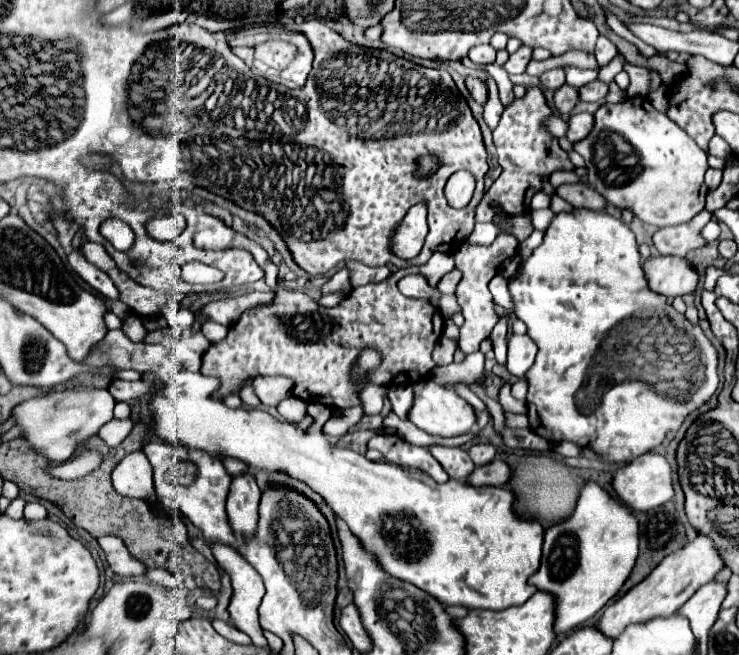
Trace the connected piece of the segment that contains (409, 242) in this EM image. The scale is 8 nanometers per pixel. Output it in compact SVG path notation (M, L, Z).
M420 202L408 210L406 218L400 222L394 234L394 244L392 244L394 254L398 254L404 260L410 260L416 254L420 254L424 246L424 238L428 234L426 214L428 214L426 202Z

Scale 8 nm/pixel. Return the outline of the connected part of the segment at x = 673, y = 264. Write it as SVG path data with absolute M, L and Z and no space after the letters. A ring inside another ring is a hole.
M656 256L646 260L644 268L648 288L666 298L676 298L694 292L698 284L698 274L684 258L676 256Z

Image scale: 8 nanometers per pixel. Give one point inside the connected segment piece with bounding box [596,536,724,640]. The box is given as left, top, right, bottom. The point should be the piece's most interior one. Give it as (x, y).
(678, 576)

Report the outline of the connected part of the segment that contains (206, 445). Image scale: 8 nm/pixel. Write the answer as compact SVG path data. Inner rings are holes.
M180 370L178 378L155 392L150 402L154 432L174 446L200 448L216 458L226 454L252 468L284 470L292 478L304 480L326 498L364 548L374 552L386 574L414 584L446 606L504 610L524 604L536 592L528 586L528 578L540 566L544 530L538 522L520 520L512 512L514 494L508 488L474 488L456 480L438 484L424 472L390 462L372 462L352 450L336 448L322 432L332 412L322 404L308 406L314 424L302 432L264 410L226 408L220 400L210 398L216 390L218 380ZM400 512L414 516L414 528L428 540L426 552L412 560L390 548L380 530L386 514Z

